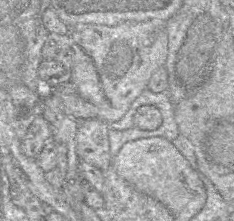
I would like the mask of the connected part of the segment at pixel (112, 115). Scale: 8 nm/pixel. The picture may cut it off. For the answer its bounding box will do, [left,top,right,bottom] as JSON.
[70,19,168,123]

